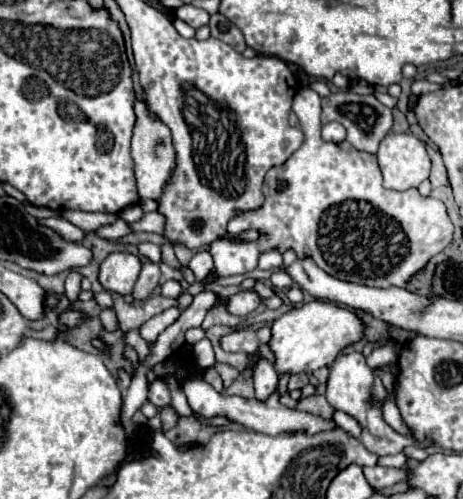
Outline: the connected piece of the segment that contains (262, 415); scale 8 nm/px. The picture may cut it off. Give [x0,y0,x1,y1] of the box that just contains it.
[180,377,334,435]

